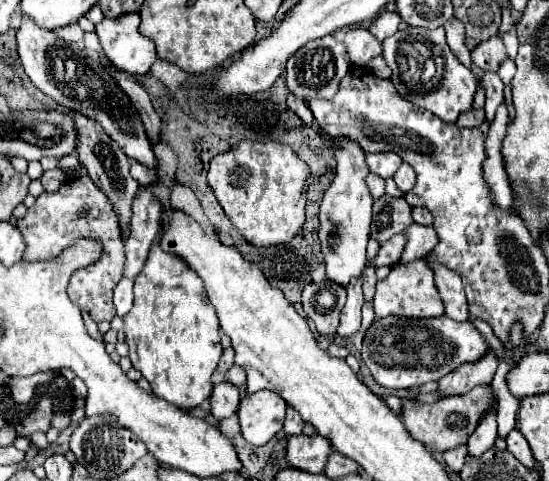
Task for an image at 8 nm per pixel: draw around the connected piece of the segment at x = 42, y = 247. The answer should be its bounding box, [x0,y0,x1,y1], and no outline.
[18,179,124,321]

